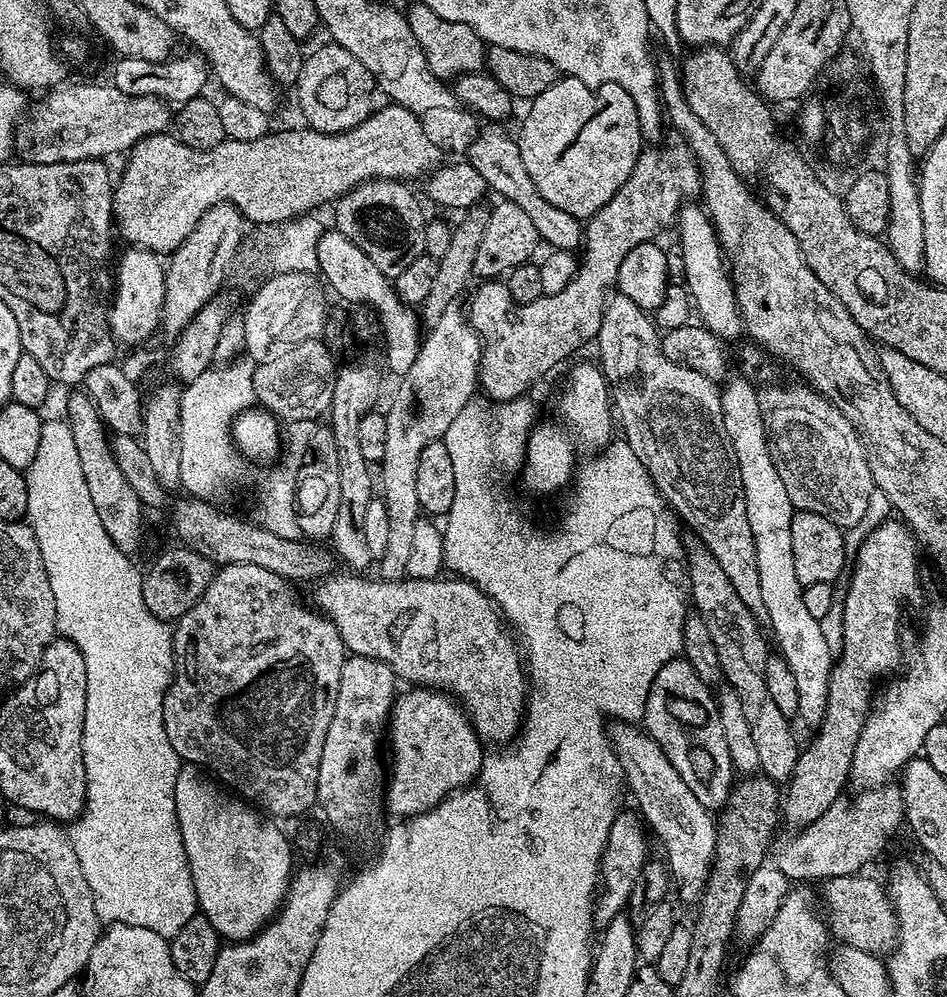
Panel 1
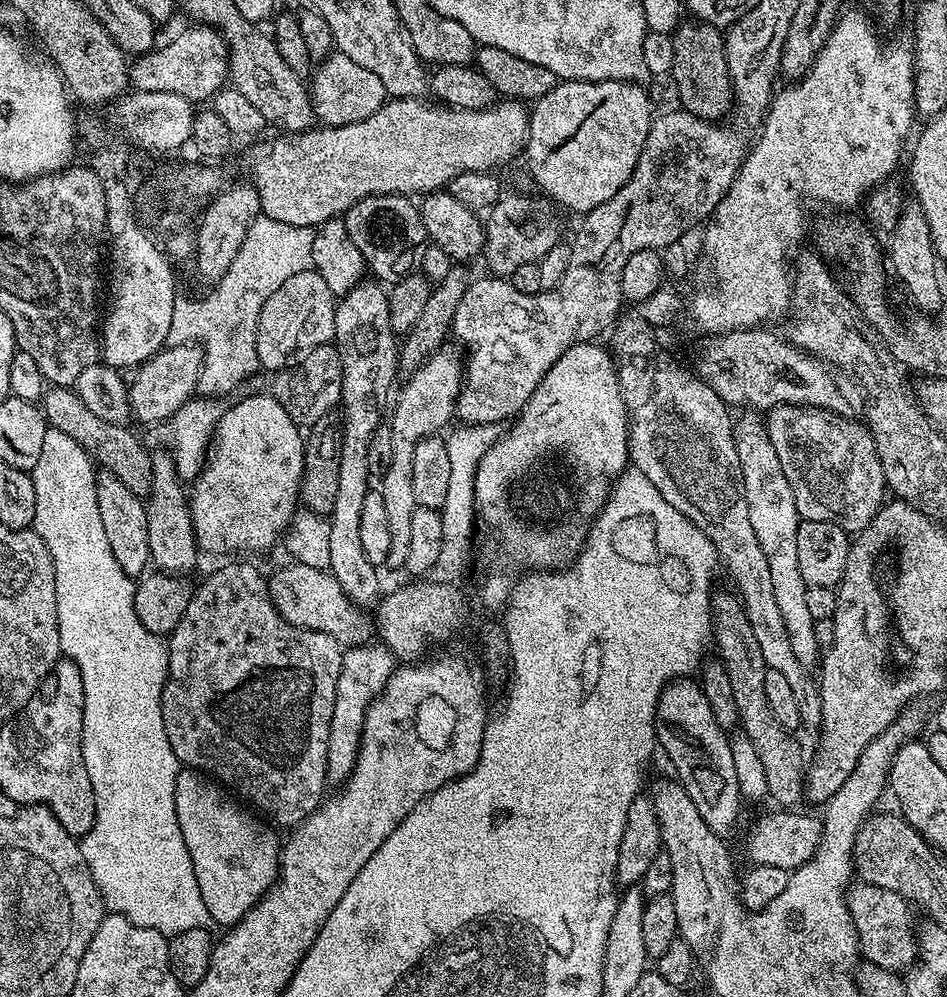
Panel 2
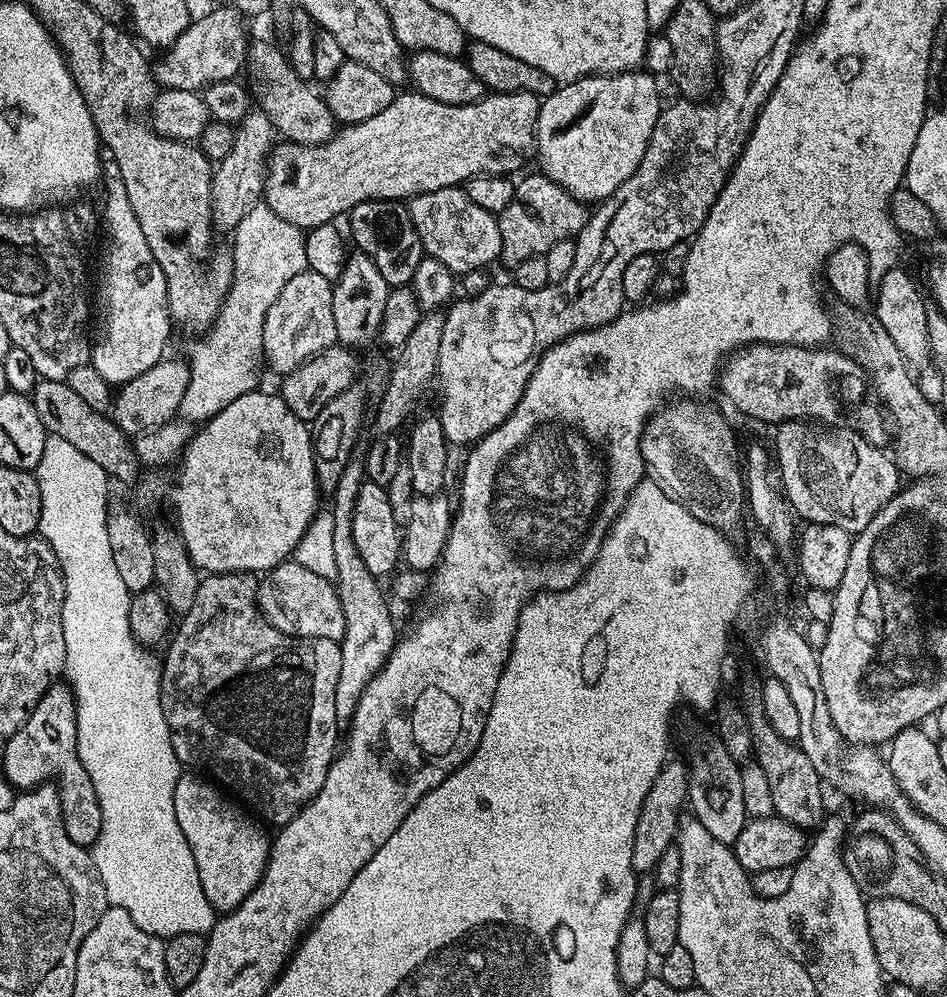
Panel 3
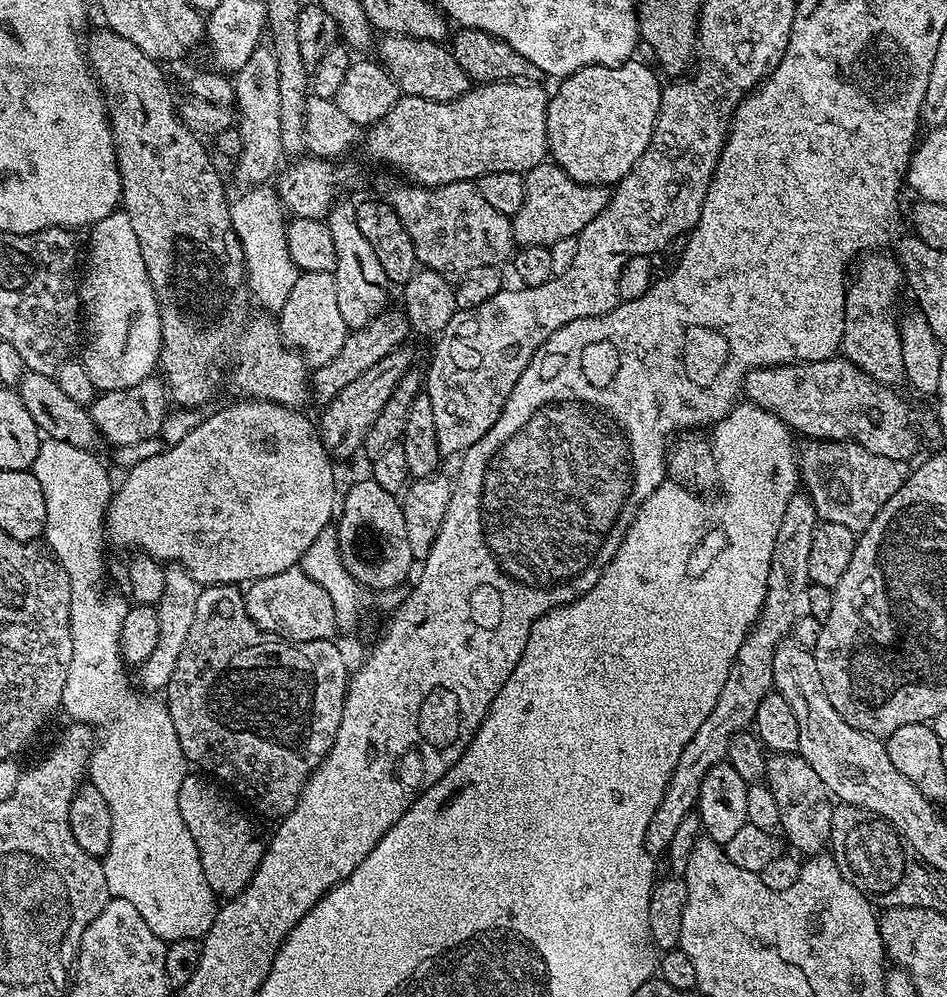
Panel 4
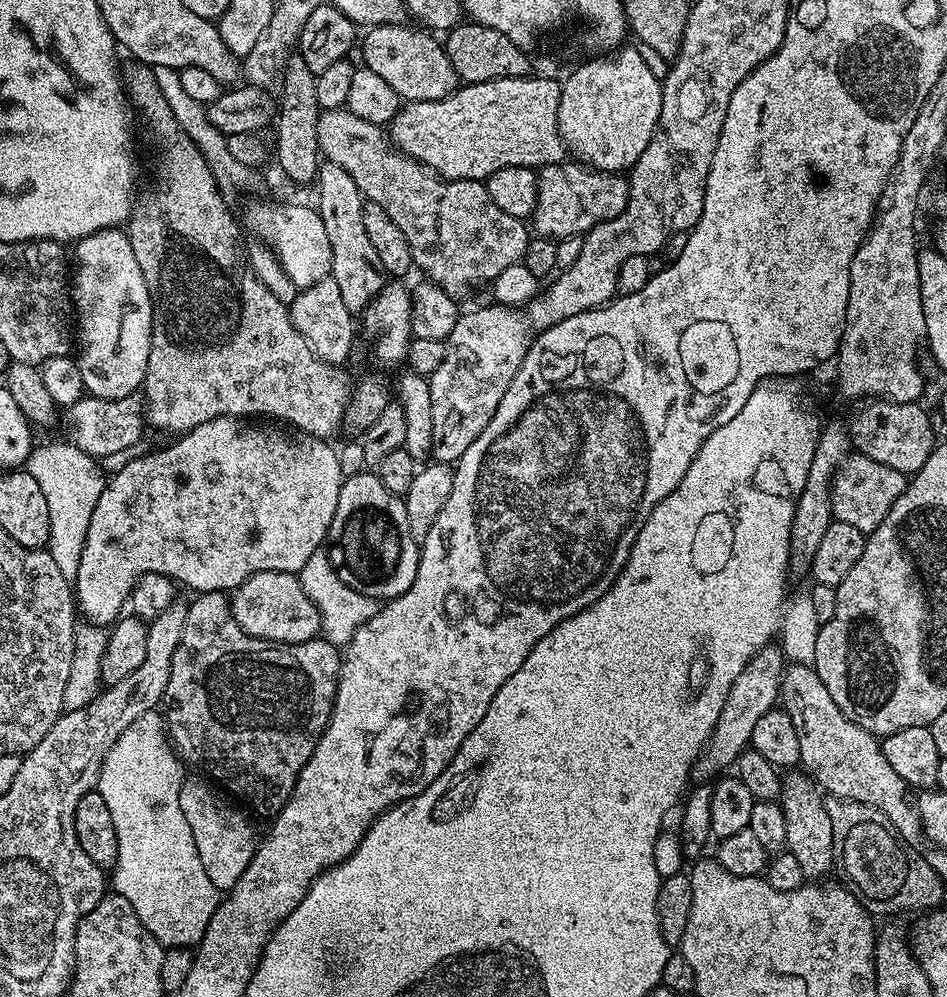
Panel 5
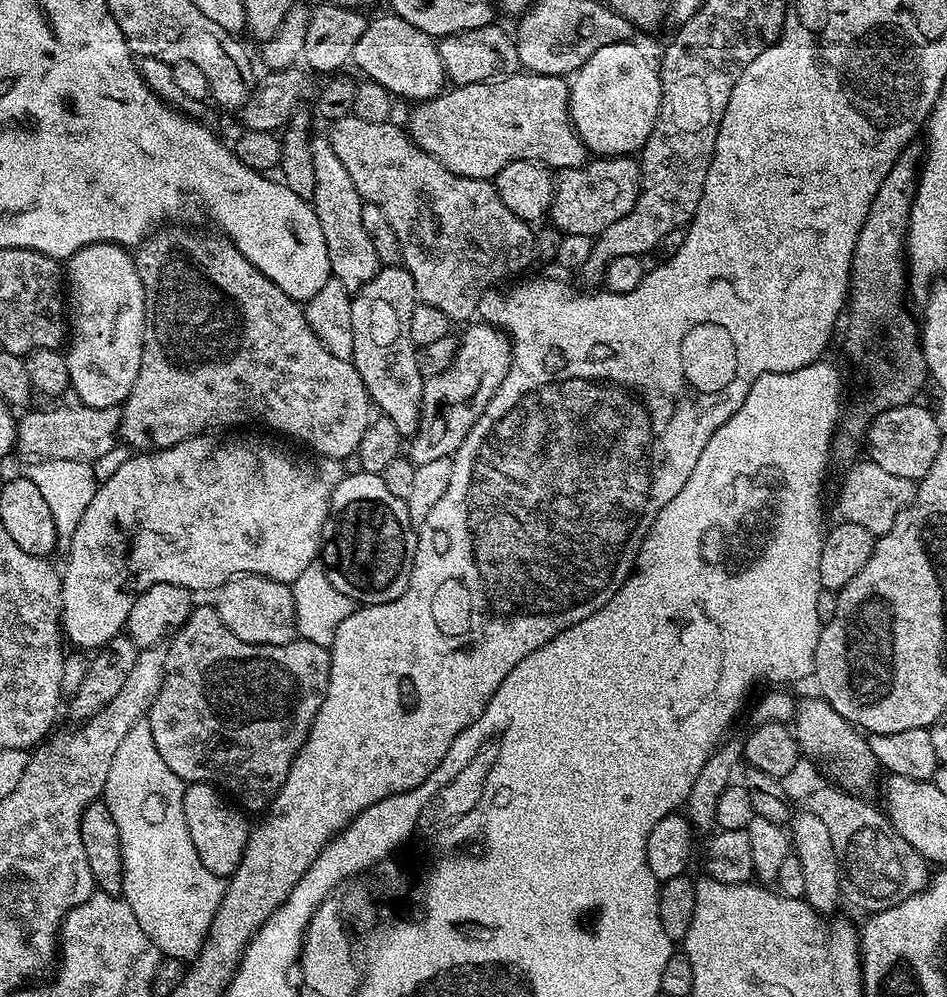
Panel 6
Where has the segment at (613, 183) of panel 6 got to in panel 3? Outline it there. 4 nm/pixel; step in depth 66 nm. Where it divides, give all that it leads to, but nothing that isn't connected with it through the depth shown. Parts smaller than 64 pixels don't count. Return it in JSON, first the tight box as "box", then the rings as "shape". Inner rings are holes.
{"box":[498,174,590,266],"shape":[[[543,174],[528,176],[519,181],[521,193],[528,192],[528,204],[523,204],[520,198],[512,201],[506,210],[498,213],[500,233],[502,234],[502,250],[500,260],[515,266],[518,262],[526,262],[531,256],[543,256],[554,246],[554,242],[562,242],[579,236],[590,215],[585,201],[575,200],[558,182]]]}

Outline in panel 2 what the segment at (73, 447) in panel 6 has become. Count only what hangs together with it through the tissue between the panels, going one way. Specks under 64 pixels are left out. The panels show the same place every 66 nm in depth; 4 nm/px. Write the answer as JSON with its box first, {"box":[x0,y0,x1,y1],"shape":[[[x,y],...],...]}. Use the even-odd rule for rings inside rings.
{"box":[128,343,204,424],"shape":[[[190,343],[173,348],[163,347],[159,352],[135,369],[128,389],[128,405],[132,407],[132,416],[144,424],[160,424],[172,419],[172,416],[185,402],[197,395],[200,371],[203,368],[204,349],[199,343]]]}

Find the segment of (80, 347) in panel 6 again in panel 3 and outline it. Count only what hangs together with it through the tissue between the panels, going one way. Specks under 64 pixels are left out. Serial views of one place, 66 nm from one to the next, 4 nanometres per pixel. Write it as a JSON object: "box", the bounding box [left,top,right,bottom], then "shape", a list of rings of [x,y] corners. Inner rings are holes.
{"box":[90,158,174,386],"shape":[[[110,158],[103,161],[102,184],[108,187],[108,197],[104,200],[104,240],[108,245],[104,248],[104,273],[100,276],[105,312],[100,337],[97,340],[95,337],[92,344],[90,363],[105,382],[119,386],[138,378],[138,374],[143,374],[145,370],[150,370],[150,366],[165,359],[164,347],[168,344],[168,335],[174,332],[174,325],[172,315],[168,313],[166,278],[158,262],[154,262],[154,254],[150,254],[150,245],[146,243],[146,234],[142,234],[142,226],[138,226],[138,217],[130,206],[130,198],[126,198],[126,186],[122,182],[118,162]]]}

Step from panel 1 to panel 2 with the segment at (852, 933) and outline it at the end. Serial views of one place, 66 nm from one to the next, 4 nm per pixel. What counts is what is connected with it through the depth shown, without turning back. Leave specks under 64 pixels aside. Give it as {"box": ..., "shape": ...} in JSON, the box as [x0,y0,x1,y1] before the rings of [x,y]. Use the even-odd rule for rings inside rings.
{"box":[847,882,918,973],"shape":[[[856,882],[847,893],[848,909],[860,939],[861,957],[869,964],[877,964],[891,972],[903,973],[918,959],[918,932],[912,929],[913,905],[904,897],[882,886]]]}

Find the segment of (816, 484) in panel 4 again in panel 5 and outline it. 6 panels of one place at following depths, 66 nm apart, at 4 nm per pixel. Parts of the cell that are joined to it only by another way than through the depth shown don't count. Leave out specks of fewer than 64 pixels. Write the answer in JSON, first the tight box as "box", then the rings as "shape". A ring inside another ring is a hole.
{"box":[829,454,905,533],"shape":[[[852,454],[836,471],[832,490],[829,494],[832,507],[832,519],[847,522],[850,526],[858,526],[858,530],[870,533],[890,514],[890,506],[898,502],[904,492],[905,473],[890,470],[890,466],[882,466],[882,462],[874,462],[874,458],[866,458]]]}

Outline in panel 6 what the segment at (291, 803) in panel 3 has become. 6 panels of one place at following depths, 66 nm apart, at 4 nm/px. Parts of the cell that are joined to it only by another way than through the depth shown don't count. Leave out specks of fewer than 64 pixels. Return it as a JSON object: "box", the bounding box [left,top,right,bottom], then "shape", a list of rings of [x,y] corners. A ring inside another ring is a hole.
{"box":[146,603,330,813],"shape":[[[197,603],[166,647],[164,677],[146,717],[162,762],[188,784],[215,785],[239,801],[249,813],[267,809],[282,782],[286,782],[292,760],[306,742],[310,726],[322,706],[330,678],[329,649],[299,638],[288,644],[242,642],[238,634],[224,625],[211,603]]]}

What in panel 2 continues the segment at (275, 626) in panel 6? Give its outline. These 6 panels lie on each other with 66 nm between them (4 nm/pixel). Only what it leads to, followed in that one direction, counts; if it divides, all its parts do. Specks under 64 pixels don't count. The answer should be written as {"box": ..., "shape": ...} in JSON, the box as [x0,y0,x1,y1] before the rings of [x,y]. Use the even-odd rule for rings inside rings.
{"box":[267,562,372,646],"shape":[[[288,562],[285,568],[267,577],[268,593],[282,618],[299,628],[330,634],[342,646],[369,643],[372,624],[363,607],[352,603],[331,572],[314,566]]]}

